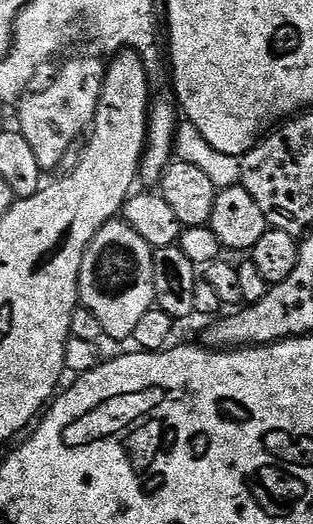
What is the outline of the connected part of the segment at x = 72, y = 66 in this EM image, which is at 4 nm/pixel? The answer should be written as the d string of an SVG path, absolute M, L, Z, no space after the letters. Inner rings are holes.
M79 55L76 59L69 60L56 73L55 80L44 91L32 90L19 100L17 104L17 110L19 110L17 130L23 134L25 141L29 141L29 146L33 148L33 154L37 156L37 165L41 165L44 173L54 172L61 157L65 157L65 149L69 149L69 145L73 145L73 141L80 138L90 128L101 97L104 70L104 60L94 59L91 55Z

